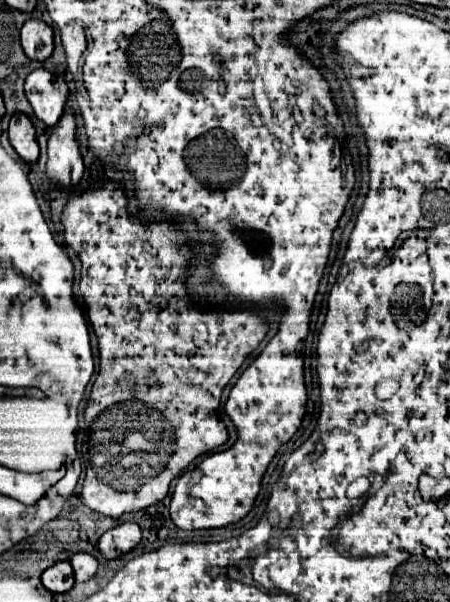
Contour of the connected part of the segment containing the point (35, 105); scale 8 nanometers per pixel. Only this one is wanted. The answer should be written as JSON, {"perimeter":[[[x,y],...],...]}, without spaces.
{"perimeter":[[[35,70],[25,80],[25,96],[35,112],[35,116],[49,128],[53,128],[63,116],[67,104],[67,84],[63,78],[47,72]]]}

